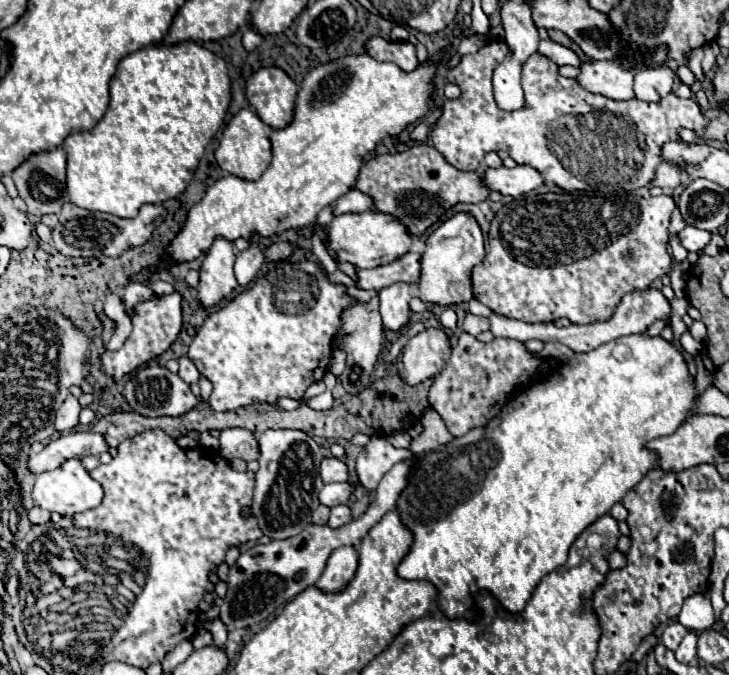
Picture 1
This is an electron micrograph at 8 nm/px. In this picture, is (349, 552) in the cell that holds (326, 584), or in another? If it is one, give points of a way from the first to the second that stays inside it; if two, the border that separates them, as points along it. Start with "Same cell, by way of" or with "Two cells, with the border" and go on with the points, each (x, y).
Same cell, by way of (326, 579)

